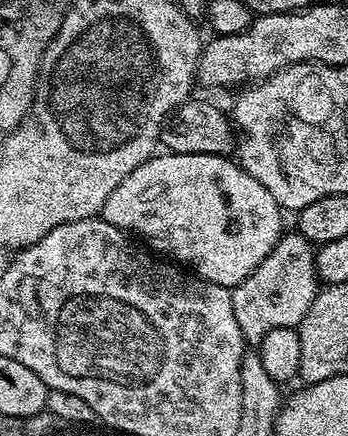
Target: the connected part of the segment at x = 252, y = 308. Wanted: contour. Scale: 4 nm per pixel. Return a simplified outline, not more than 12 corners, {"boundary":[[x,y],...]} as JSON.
{"boundary":[[298,233],[231,288],[245,344],[299,328],[317,248]]}

